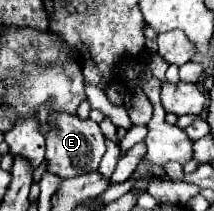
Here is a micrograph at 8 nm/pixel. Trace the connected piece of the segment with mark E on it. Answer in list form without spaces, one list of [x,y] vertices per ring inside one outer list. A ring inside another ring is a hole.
[[[49,112],[47,126],[51,128],[45,134],[47,140],[47,170],[53,174],[59,174],[61,178],[75,178],[79,174],[91,172],[99,168],[99,162],[105,154],[105,138],[99,128],[99,124],[87,120],[81,120],[77,114],[67,114],[67,112]]]

